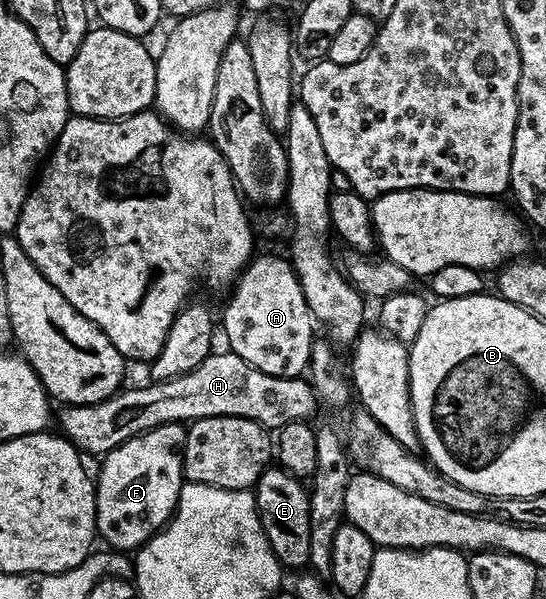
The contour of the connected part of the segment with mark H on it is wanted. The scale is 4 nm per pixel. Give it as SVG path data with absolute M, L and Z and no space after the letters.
M227 349L221 351L221 355L219 353L208 355L206 361L202 361L193 371L182 377L148 381L145 387L132 387L129 391L121 389L109 399L102 400L101 403L77 407L61 406L59 408L61 410L59 434L70 440L76 446L77 451L85 456L103 457L118 445L130 441L130 437L138 437L158 425L167 423L187 424L189 421L206 417L242 417L261 423L265 429L279 429L288 423L298 423L313 418L311 415L315 413L316 407L318 408L318 400L307 378L274 377L270 373L262 373L262 369L254 369L254 365L242 361L242 357L238 357L233 351Z

